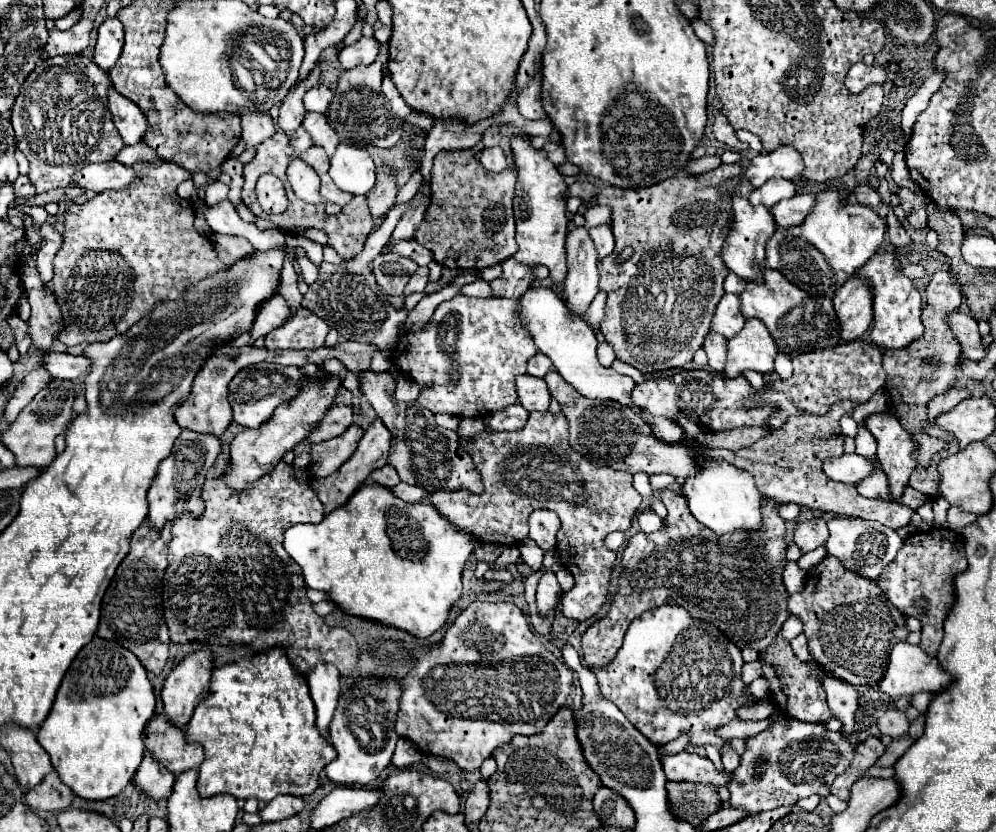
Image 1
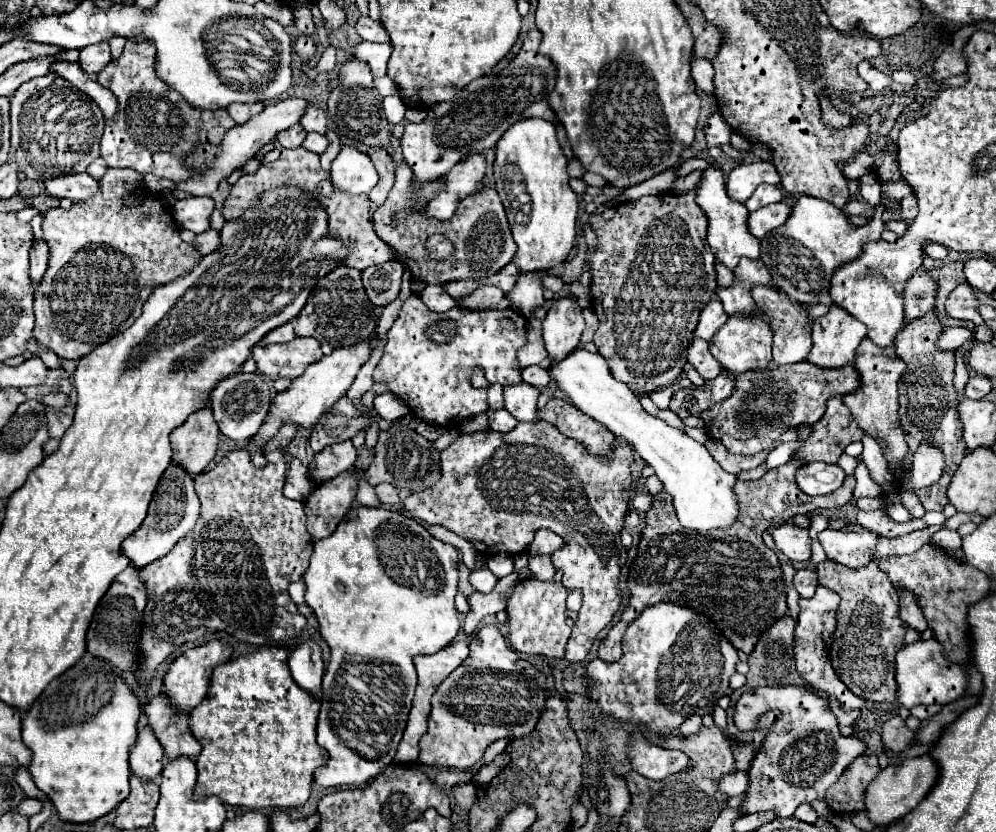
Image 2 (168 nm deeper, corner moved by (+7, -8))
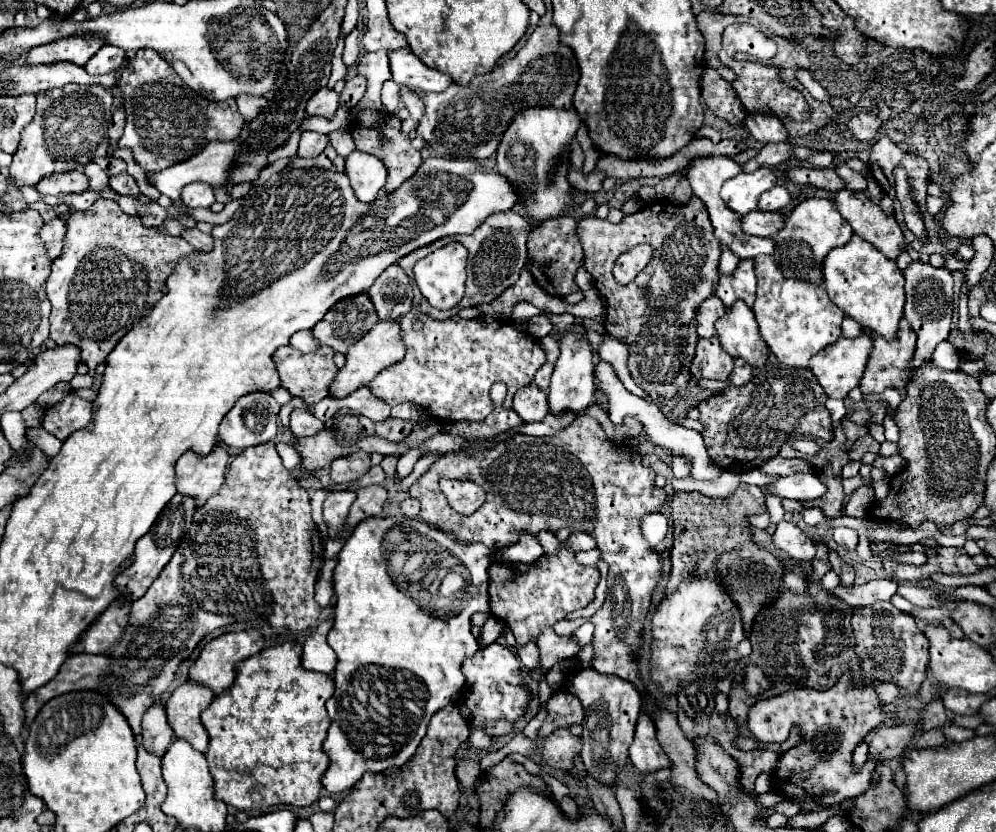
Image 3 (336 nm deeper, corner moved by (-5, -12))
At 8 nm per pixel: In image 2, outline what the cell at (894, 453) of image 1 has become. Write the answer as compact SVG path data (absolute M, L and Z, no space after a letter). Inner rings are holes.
M863 339L861 345L857 347L855 369L859 369L859 377L861 377L863 385L855 393L847 393L847 397L843 397L843 401L851 409L855 421L859 423L859 427L867 435L881 437L887 443L885 459L889 463L899 463L901 465L901 461L909 453L903 429L899 425L899 413L897 413L899 411L897 379L903 375L905 365L903 365L903 361L899 357L895 357L895 347L893 345L877 347L871 339Z

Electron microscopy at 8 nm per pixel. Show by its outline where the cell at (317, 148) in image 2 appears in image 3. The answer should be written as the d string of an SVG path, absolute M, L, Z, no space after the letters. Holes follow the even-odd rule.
M337 129L333 133L327 135L329 137L329 143L333 145L333 149L341 155L341 157L347 157L353 149L355 149L355 141L351 137L351 129Z

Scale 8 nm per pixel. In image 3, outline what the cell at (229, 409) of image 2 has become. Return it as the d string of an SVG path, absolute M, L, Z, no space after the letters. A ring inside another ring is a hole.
M253 391L235 403L235 407L223 417L219 425L219 441L247 449L259 443L267 443L277 435L279 405L265 391Z

